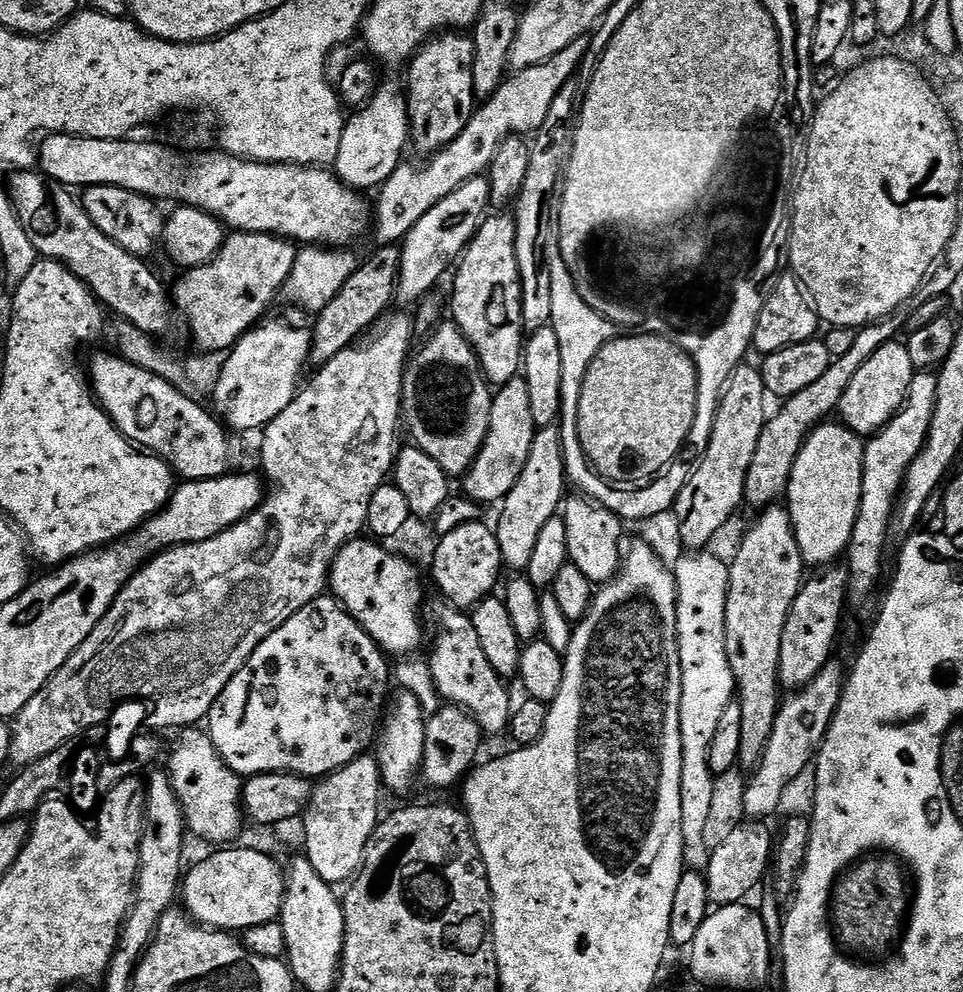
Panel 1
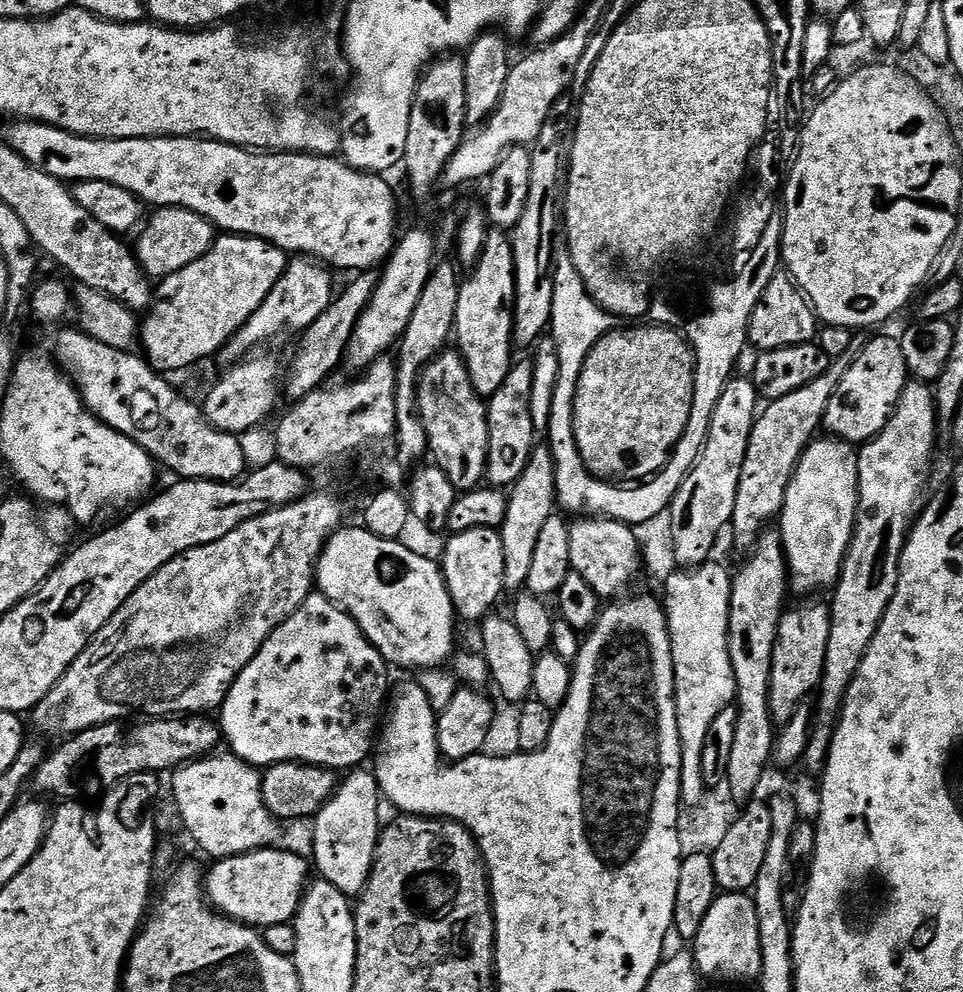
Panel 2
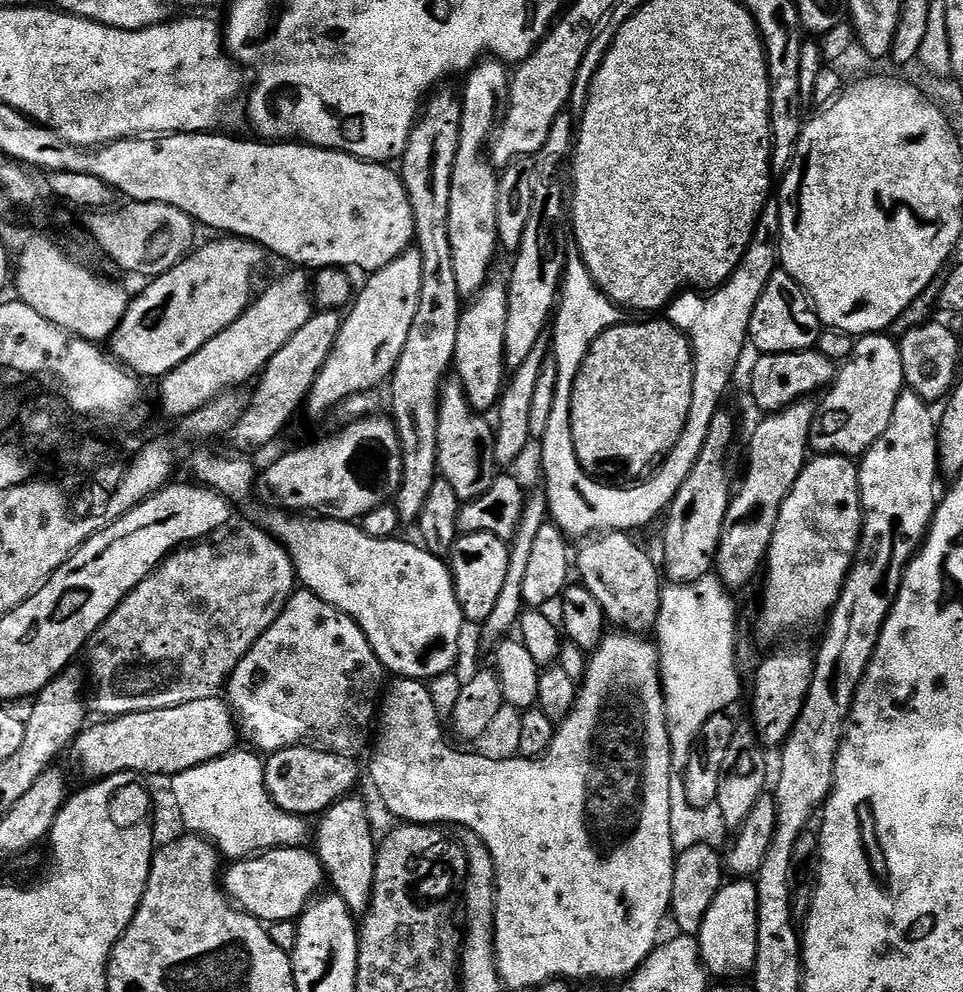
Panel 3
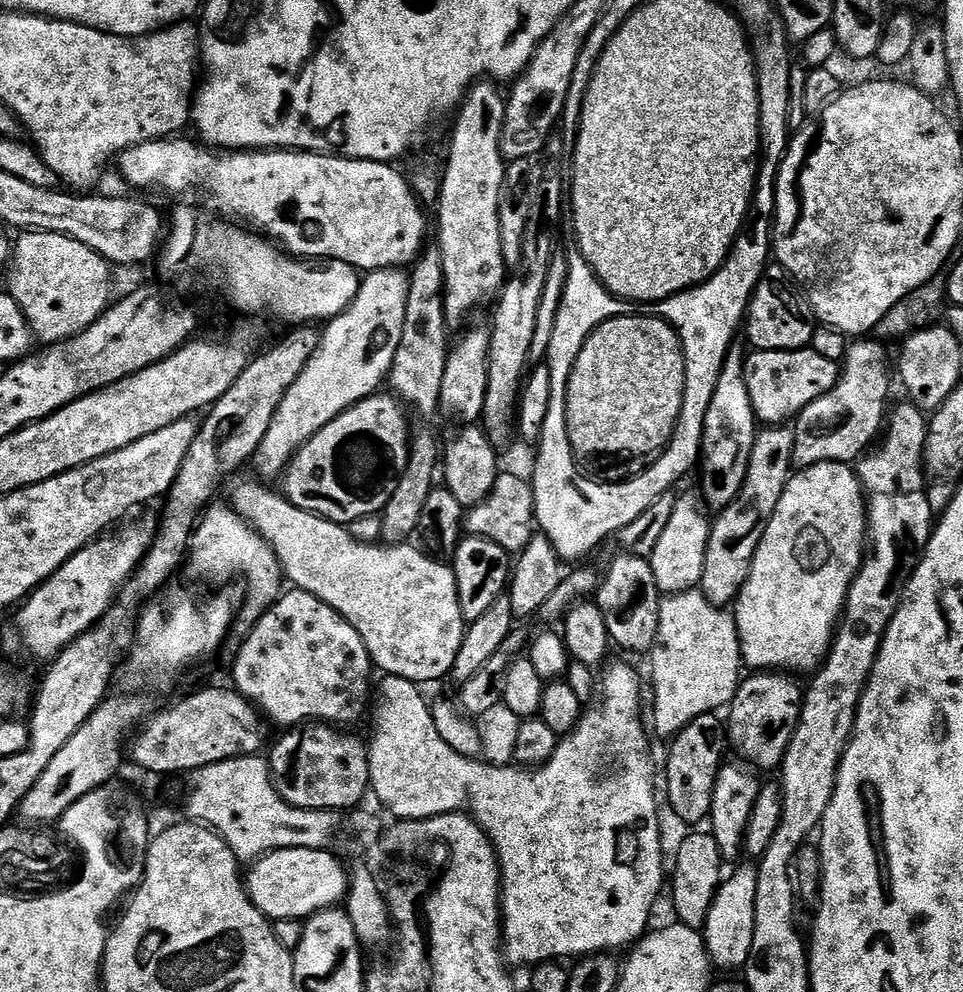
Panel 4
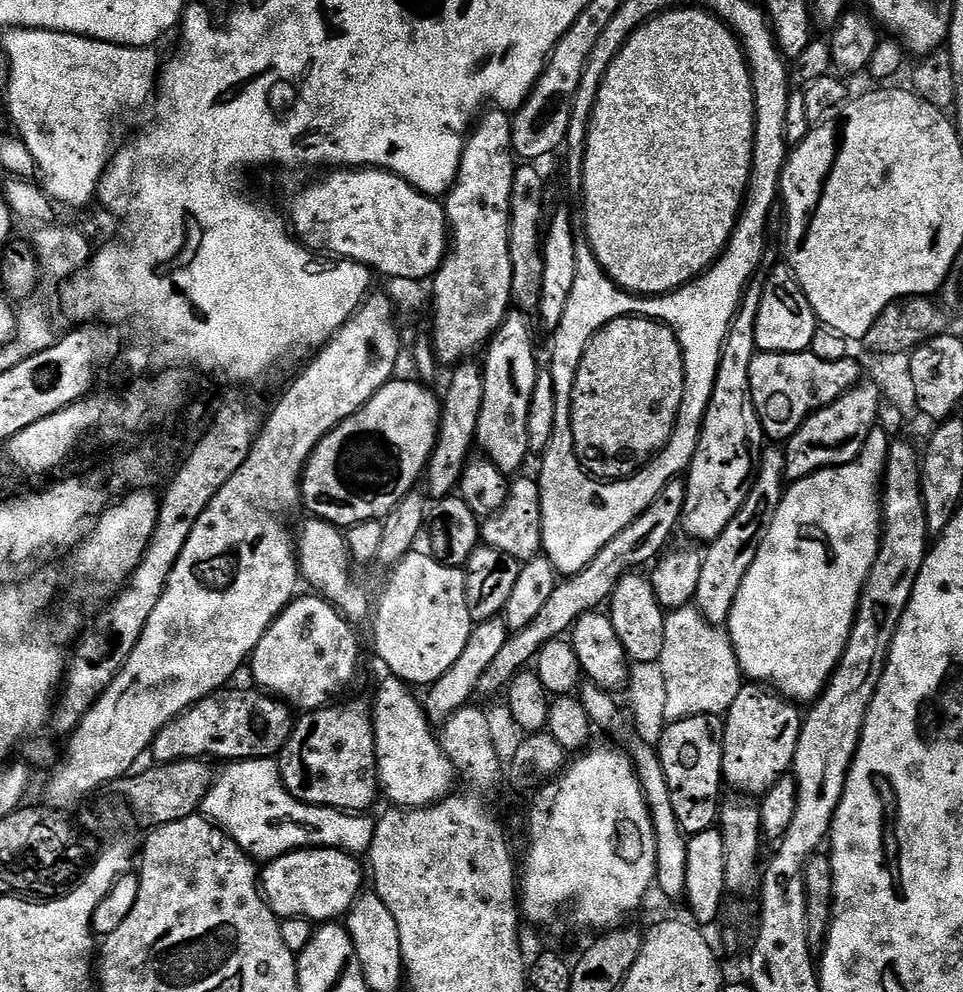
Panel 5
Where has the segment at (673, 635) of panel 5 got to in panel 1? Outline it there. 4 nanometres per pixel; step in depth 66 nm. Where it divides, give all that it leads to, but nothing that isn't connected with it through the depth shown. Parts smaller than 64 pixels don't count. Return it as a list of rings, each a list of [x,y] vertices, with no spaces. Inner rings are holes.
[[[690,550],[684,552],[676,563],[673,563],[673,576],[676,579],[676,602],[677,602],[677,642],[678,657],[681,658],[681,744],[682,744],[682,834],[684,835],[684,863],[689,869],[704,870],[708,864],[710,848],[705,844],[704,831],[707,819],[710,818],[711,803],[714,801],[714,773],[710,770],[710,746],[714,742],[714,734],[722,722],[722,714],[726,714],[726,706],[734,698],[736,679],[730,670],[730,662],[726,654],[726,598],[729,590],[729,563],[711,553],[710,550]]]

